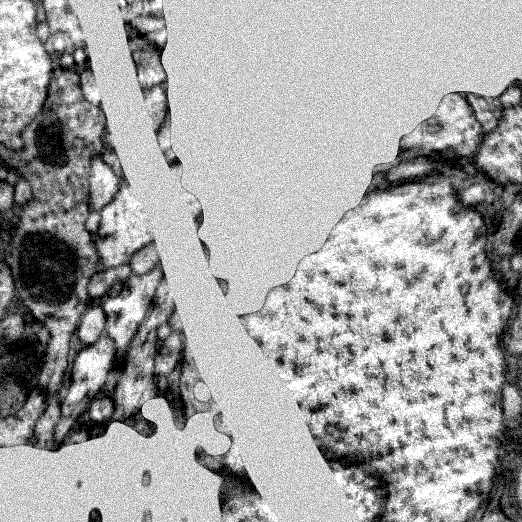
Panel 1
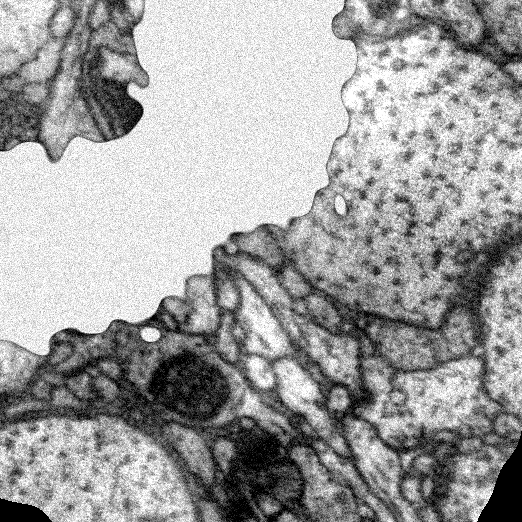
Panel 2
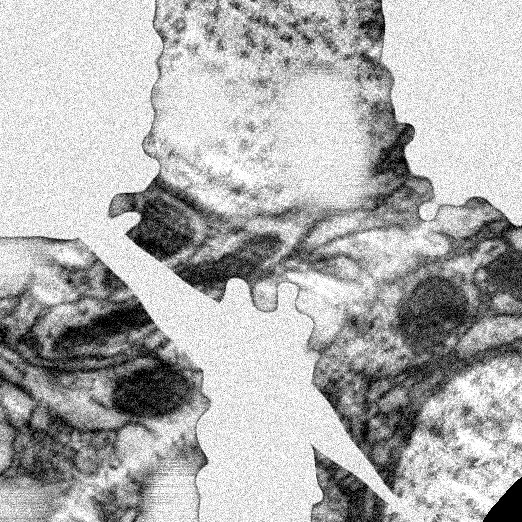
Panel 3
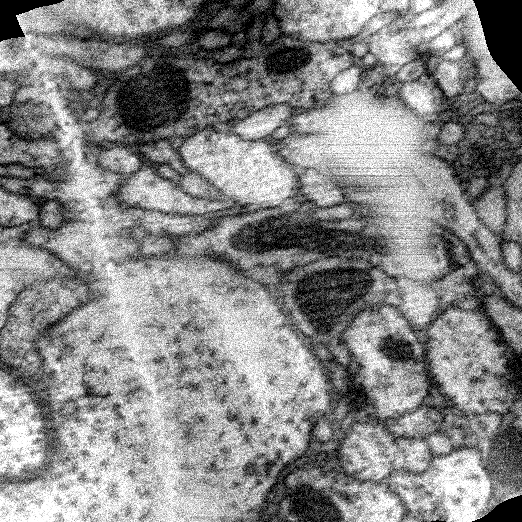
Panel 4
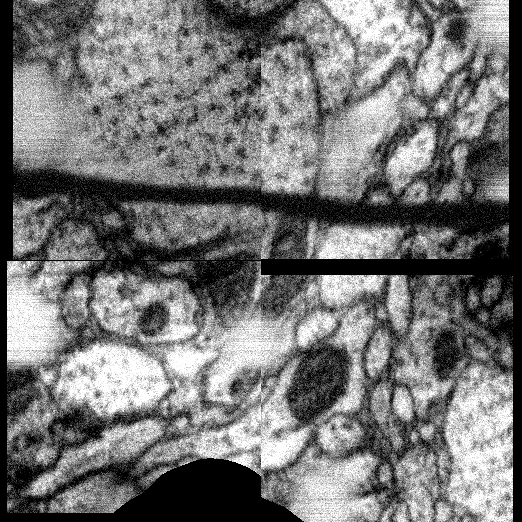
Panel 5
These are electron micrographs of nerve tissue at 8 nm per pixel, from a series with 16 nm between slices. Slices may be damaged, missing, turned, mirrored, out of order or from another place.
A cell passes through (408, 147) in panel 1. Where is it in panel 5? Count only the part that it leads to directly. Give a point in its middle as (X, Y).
(129, 300)

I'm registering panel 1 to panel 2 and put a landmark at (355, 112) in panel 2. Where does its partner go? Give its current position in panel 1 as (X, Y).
(402, 272)

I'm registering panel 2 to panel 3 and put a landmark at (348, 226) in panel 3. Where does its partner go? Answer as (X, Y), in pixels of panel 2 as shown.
(270, 293)

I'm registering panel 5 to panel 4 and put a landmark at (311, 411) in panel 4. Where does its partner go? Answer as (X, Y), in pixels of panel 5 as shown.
(135, 220)

